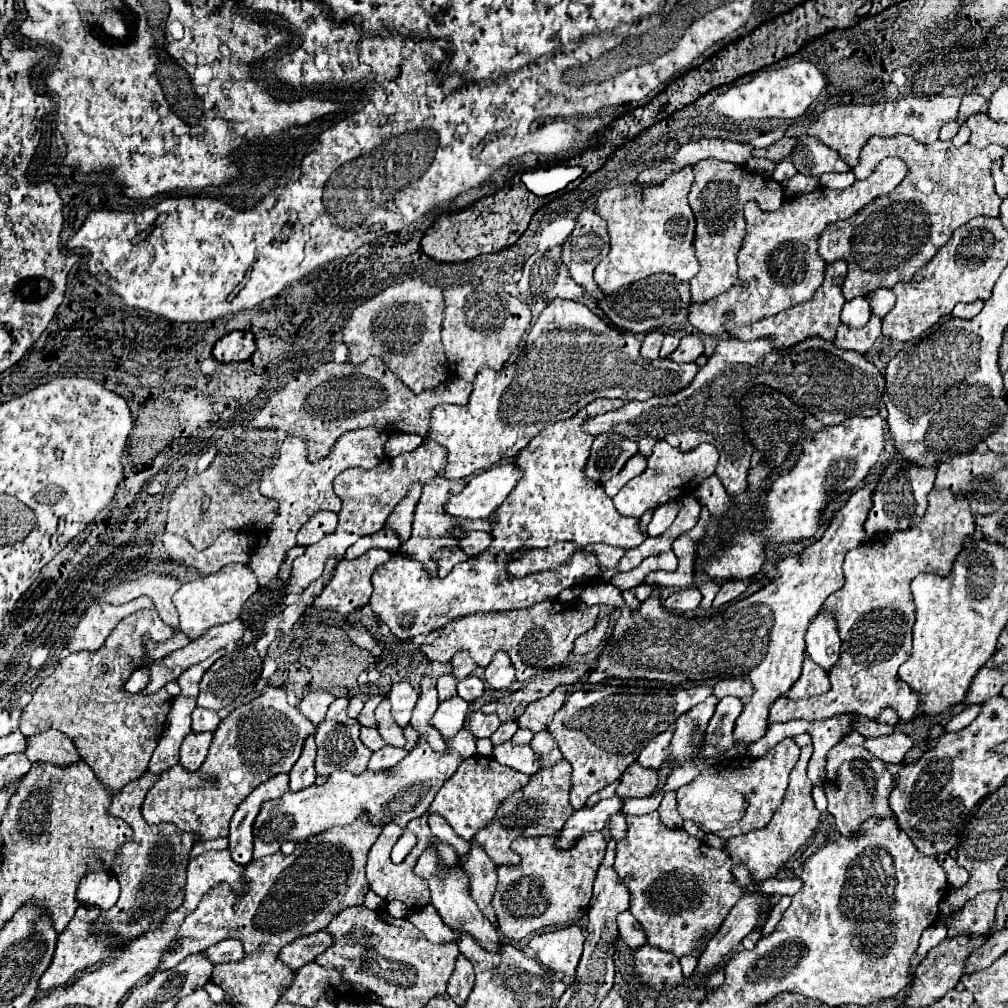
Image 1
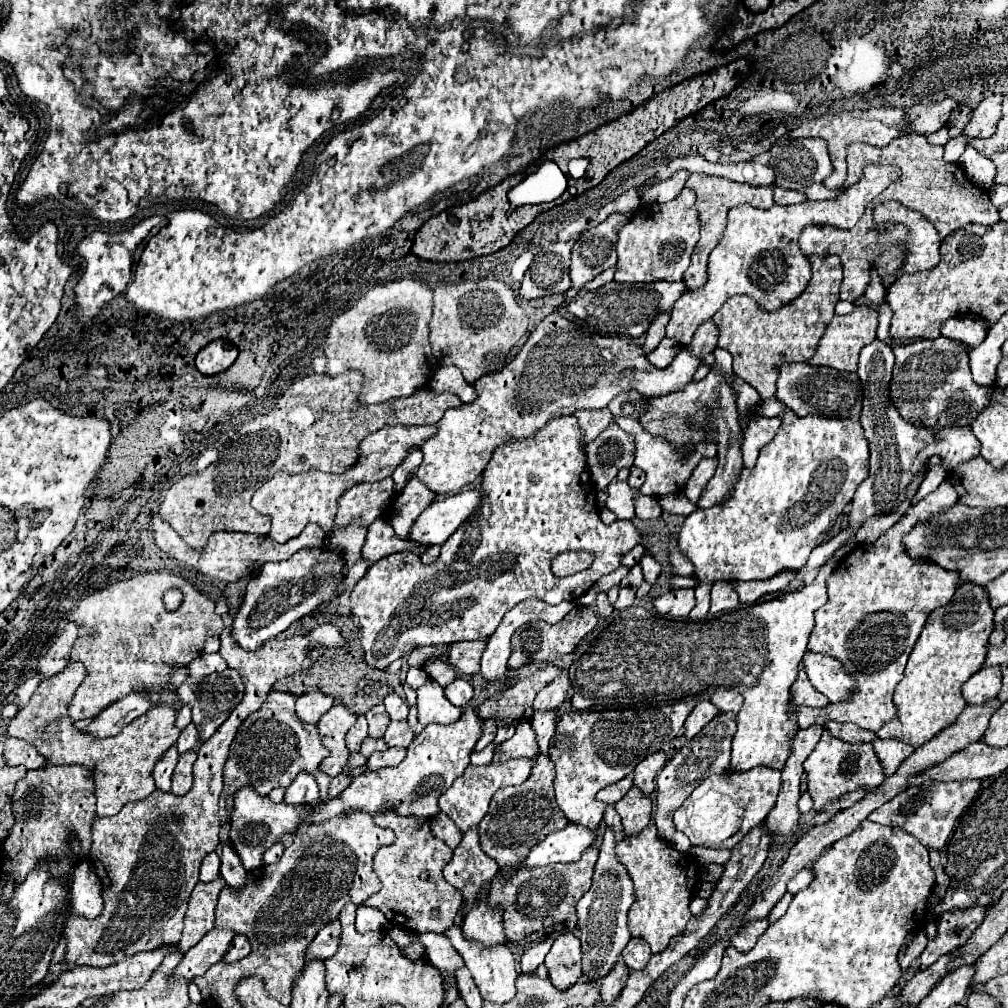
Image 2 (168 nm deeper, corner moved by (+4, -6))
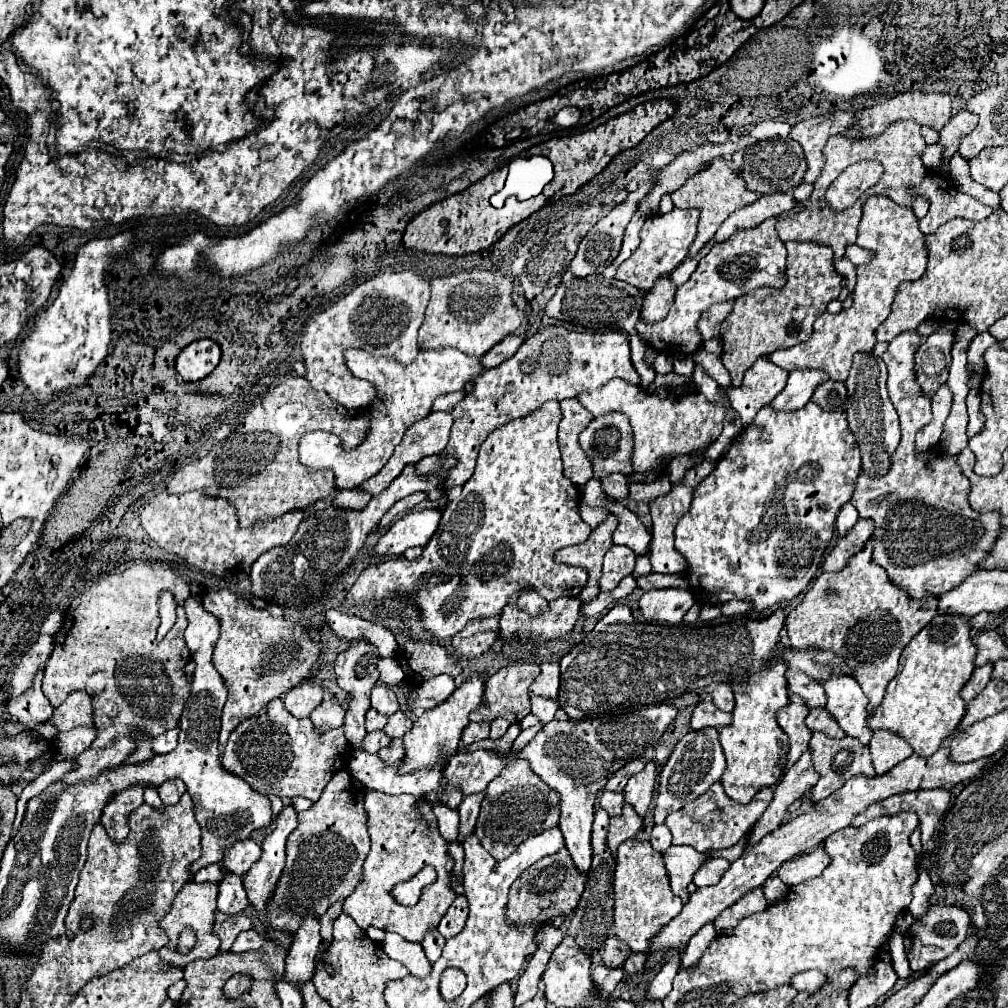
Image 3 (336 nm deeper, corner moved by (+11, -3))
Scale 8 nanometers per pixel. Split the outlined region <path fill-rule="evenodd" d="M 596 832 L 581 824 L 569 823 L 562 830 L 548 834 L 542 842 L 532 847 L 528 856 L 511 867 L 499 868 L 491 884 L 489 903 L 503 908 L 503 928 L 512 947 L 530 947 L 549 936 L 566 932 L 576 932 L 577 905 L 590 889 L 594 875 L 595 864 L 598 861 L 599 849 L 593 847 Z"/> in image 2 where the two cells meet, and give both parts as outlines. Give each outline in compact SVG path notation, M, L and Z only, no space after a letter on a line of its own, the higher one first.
M569 823L564 829L548 834L542 842L535 844L528 856L518 864L499 868L495 879L511 879L521 868L577 862L584 850L593 846L595 836L595 831L581 824Z
M590 846L577 862L521 868L511 879L494 879L489 903L503 908L503 928L512 947L530 947L549 936L576 932L577 905L590 889L599 849Z

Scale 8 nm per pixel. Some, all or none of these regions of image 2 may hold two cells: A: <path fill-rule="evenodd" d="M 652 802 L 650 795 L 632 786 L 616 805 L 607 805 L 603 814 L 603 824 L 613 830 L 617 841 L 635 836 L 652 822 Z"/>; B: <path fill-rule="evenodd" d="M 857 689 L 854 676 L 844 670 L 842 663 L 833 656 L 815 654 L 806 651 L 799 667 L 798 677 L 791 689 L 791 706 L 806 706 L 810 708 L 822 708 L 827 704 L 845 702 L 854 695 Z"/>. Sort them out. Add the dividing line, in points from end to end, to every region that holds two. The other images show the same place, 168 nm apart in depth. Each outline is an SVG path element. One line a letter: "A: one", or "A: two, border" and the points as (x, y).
A: two, border (615, 805), (614, 809), (621, 821), (622, 834), (624, 836)
B: two, border (802, 664), (809, 681), (831, 702)

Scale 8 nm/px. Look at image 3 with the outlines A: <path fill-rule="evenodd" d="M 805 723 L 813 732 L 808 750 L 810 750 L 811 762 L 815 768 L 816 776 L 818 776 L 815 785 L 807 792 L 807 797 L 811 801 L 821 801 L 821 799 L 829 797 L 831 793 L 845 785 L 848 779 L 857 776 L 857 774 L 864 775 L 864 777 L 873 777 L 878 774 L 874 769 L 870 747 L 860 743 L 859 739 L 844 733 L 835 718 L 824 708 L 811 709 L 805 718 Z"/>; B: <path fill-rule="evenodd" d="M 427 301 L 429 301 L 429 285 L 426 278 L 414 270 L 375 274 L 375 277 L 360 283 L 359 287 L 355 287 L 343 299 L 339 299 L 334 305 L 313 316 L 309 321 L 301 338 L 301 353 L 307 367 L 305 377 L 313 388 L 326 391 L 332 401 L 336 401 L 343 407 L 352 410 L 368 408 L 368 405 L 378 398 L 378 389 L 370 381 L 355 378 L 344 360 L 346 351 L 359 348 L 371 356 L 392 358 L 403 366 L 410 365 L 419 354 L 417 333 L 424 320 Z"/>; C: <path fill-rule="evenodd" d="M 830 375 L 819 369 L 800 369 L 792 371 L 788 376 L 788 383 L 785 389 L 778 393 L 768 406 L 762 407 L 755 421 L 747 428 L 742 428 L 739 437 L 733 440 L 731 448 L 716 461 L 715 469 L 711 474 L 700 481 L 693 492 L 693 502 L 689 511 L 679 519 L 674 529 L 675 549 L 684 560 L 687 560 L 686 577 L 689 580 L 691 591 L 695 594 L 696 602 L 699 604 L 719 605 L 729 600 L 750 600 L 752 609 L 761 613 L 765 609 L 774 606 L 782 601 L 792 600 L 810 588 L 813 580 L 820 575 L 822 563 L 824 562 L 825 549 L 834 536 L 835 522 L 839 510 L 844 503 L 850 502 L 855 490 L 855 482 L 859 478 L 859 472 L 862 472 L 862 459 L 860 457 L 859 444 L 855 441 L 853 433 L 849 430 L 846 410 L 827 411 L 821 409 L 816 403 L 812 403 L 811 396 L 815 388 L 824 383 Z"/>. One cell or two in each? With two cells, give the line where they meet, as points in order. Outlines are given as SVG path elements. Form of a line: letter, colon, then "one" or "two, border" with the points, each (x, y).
A: two, border (813, 732), (820, 731), (831, 738), (847, 736)
B: one
C: two, border (809, 399), (800, 408), (790, 411), (777, 410), (767, 406)

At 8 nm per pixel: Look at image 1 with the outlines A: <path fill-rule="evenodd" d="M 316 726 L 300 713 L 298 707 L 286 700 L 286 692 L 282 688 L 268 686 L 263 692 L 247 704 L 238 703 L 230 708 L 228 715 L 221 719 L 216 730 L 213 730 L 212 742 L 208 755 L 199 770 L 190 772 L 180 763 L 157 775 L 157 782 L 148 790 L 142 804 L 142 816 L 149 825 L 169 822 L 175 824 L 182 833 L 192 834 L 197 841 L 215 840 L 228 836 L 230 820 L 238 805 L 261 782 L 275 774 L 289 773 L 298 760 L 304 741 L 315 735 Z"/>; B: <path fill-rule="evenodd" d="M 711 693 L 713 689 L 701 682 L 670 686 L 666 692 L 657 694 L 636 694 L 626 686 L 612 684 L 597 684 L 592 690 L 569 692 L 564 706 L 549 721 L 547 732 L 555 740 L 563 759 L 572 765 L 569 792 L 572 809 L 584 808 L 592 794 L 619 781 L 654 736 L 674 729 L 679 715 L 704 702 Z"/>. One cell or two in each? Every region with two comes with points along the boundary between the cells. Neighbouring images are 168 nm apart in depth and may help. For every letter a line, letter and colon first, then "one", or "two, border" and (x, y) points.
A: one
B: one

